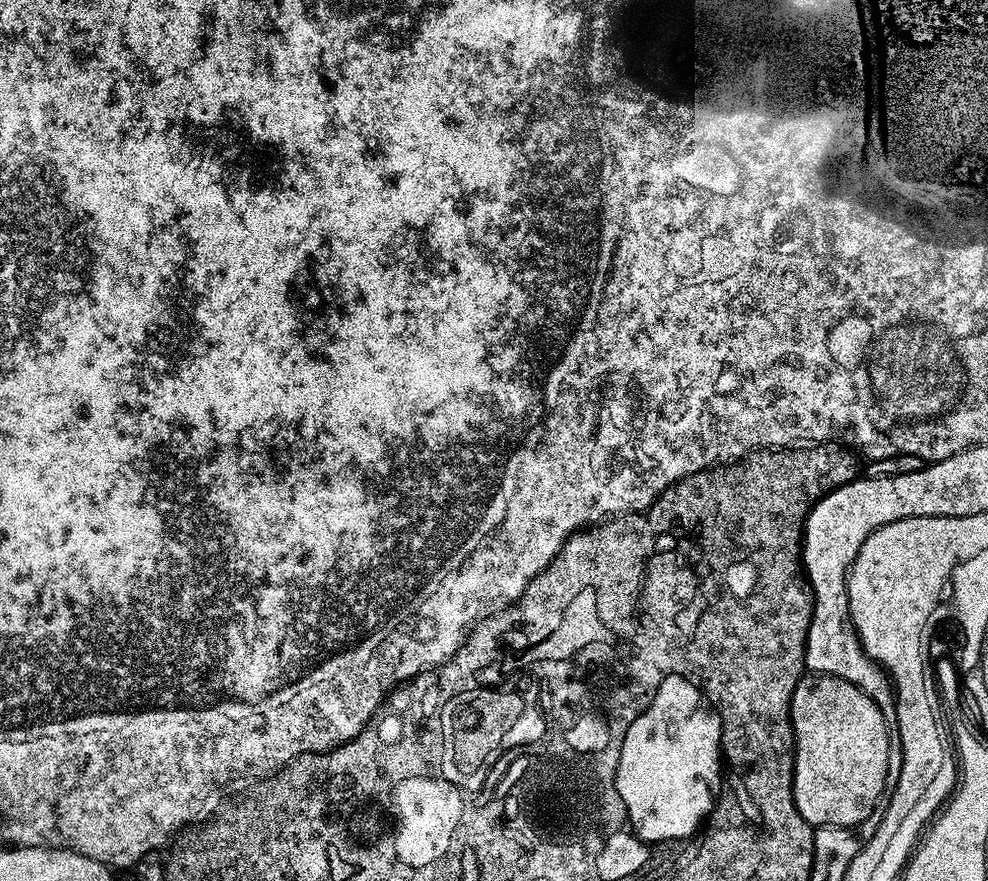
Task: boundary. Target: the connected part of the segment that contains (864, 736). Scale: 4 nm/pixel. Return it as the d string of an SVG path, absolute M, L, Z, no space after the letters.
M819 674L802 676L796 683L789 704L796 746L792 793L804 822L814 828L859 826L877 809L877 802L881 795L881 798L885 795L888 786L889 739L884 713L872 697L852 683L836 676Z

